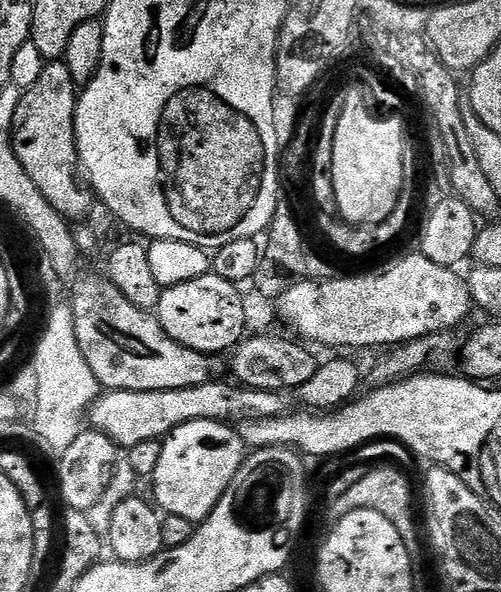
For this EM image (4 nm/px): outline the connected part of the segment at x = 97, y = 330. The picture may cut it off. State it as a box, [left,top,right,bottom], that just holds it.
[71,275,225,392]

